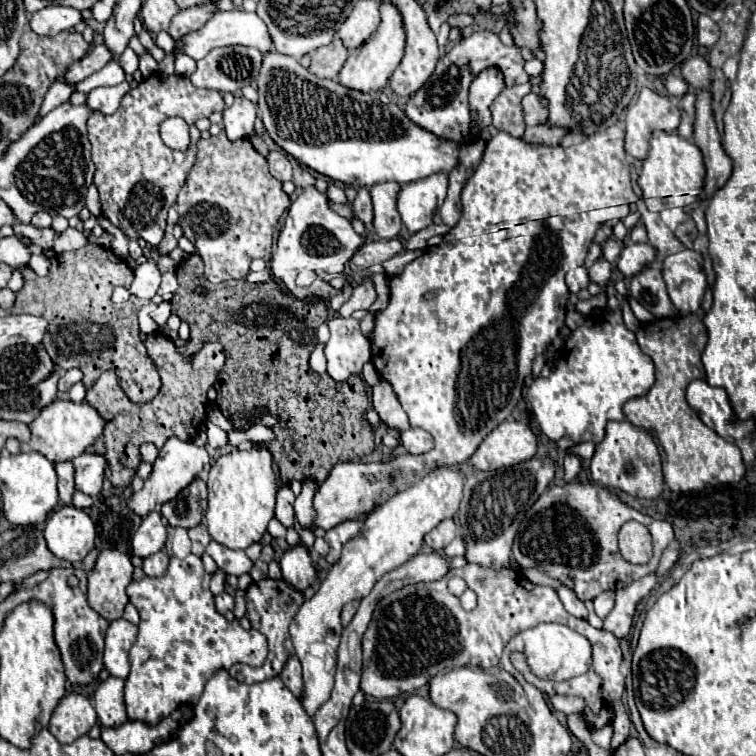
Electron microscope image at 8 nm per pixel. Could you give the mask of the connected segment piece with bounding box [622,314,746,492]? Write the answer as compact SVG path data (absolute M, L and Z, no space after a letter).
M682 316L680 328L676 320L642 324L636 330L636 340L640 350L650 356L656 366L656 382L646 396L629 400L622 410L630 424L646 430L654 438L662 456L662 472L668 488L672 492L690 492L719 484L738 483L746 472L740 450L708 428L688 406L684 396L686 386L692 380L704 378L700 356L706 346L706 328L698 316Z

